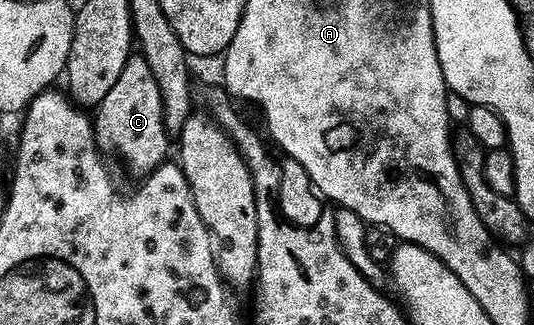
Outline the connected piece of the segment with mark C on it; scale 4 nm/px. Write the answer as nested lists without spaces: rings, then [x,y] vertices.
[[[133,55],[128,58],[126,67],[122,67],[122,75],[118,75],[114,87],[110,87],[110,92],[106,94],[106,99],[95,106],[94,124],[96,126],[96,146],[105,155],[117,157],[120,161],[125,161],[134,172],[139,175],[147,175],[155,171],[160,165],[165,164],[168,153],[168,142],[170,136],[164,126],[163,96],[160,94],[158,83],[155,82],[154,75],[151,74],[147,60],[142,55]]]

